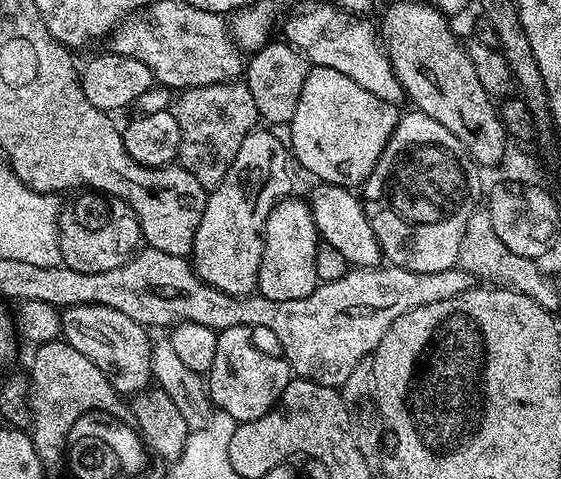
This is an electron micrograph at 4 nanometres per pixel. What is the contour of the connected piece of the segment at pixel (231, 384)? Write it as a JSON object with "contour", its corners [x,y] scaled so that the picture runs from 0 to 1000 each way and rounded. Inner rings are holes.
{"contour":[[[412,681],[405,689],[387,695],[387,720],[383,722],[383,752],[376,758],[376,768],[369,779],[369,808],[373,831],[392,858],[412,864],[424,881],[439,885],[455,873],[469,873],[488,852],[499,835],[504,814],[512,814],[519,791],[515,758],[499,741],[485,743],[480,735],[471,735],[462,720],[451,712],[453,687],[433,681]]]}

